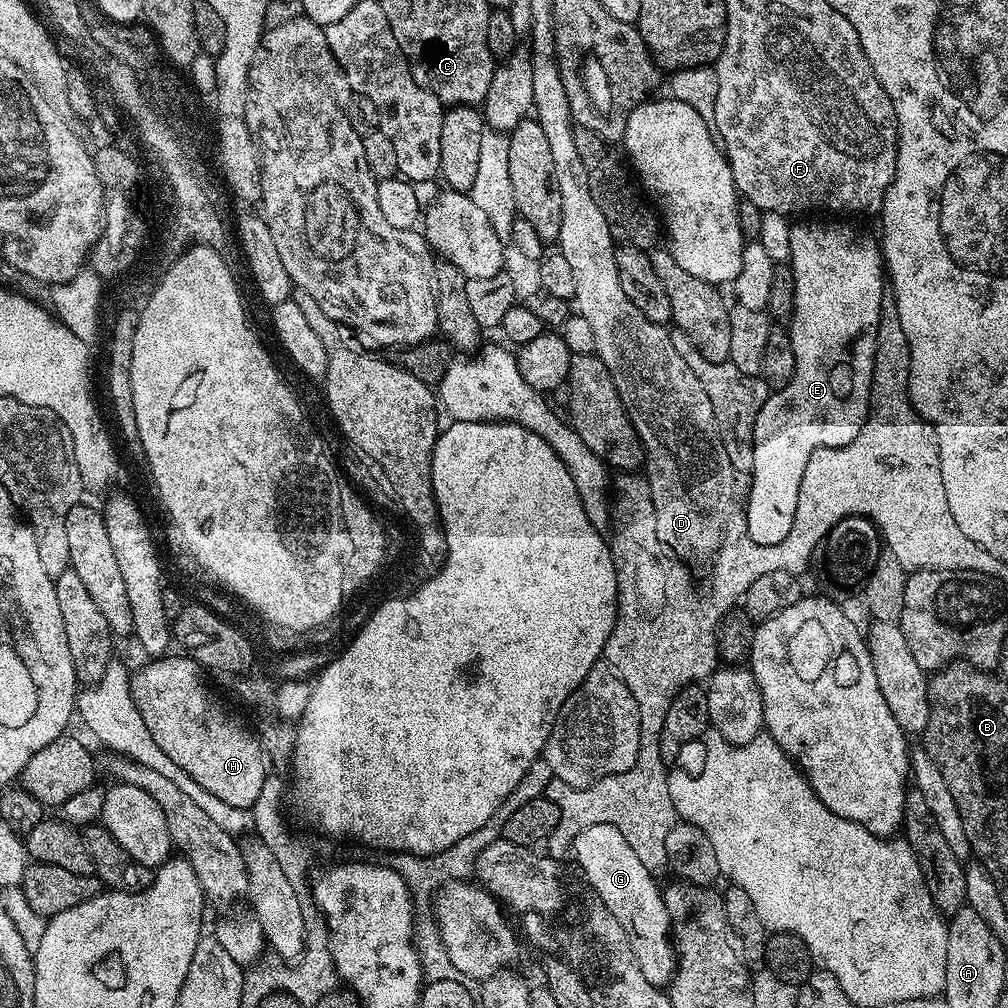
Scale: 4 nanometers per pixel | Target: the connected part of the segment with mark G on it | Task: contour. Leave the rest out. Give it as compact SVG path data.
M591 824L576 833L570 851L576 855L576 864L584 871L589 886L596 891L595 899L611 916L618 918L622 930L626 930L630 950L634 950L634 958L638 958L638 966L646 982L667 985L676 972L676 950L670 935L664 893L661 885L656 885L644 857L636 853L636 845L624 837L618 826Z

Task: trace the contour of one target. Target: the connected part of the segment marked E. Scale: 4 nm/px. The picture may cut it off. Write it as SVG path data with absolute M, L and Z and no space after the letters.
M792 224L790 230L790 254L792 273L794 274L794 310L792 318L787 325L788 337L794 346L794 358L796 359L796 369L790 378L790 382L785 388L775 389L758 410L758 418L754 422L754 466L750 473L752 485L748 488L748 513L744 520L746 531L755 544L770 545L781 544L790 532L790 526L794 522L796 506L800 501L800 486L802 484L802 474L806 470L806 462L810 460L810 454L818 448L827 448L837 443L836 436L840 438L851 438L860 432L860 427L864 425L864 420L868 416L868 403L872 393L872 371L876 361L876 339L878 338L878 322L880 321L880 307L882 306L882 294L886 290L886 265L882 255L881 245L875 235L867 236L864 232L859 232L856 228L851 228L848 224Z

